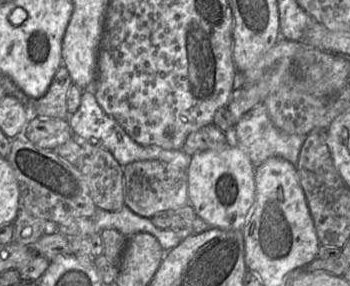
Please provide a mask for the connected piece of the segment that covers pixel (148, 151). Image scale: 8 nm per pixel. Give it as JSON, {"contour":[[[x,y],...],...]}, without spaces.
{"contour":[[[83,90],[78,109],[65,119],[69,122],[74,135],[94,146],[100,146],[108,150],[121,166],[126,166],[134,161],[159,160],[178,166],[185,171],[188,169],[191,156],[182,150],[166,150],[156,145],[143,146],[136,143],[114,118],[102,110],[91,91]]]}

